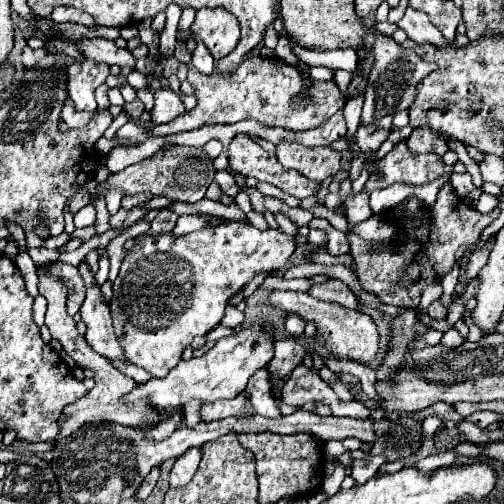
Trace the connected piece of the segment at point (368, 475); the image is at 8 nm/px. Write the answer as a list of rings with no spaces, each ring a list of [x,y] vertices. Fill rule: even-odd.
[[[360,449],[352,451],[351,455],[352,459],[354,459],[351,467],[351,476],[356,481],[356,486],[366,483],[376,475],[382,464],[388,462],[384,455],[371,456]],[[359,461],[362,463],[357,463]]]

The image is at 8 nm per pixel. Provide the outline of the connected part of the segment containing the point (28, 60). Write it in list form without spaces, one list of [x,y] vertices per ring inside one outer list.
[[[26,47],[24,49],[24,53],[22,53],[22,63],[26,65],[26,67],[34,67],[40,59],[44,59],[48,55],[48,51],[46,49],[30,49],[30,47]]]

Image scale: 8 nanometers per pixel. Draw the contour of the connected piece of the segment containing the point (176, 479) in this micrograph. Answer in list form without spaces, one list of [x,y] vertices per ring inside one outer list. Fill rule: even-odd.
[[[192,447],[182,457],[178,457],[172,471],[170,471],[170,487],[174,487],[174,489],[184,487],[194,477],[198,463],[200,463],[200,449],[198,447]]]

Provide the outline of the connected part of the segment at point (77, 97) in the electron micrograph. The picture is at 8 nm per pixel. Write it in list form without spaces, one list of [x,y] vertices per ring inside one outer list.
[[[80,61],[68,67],[68,97],[74,101],[76,111],[96,111],[94,89],[106,81],[110,67],[106,63]]]

